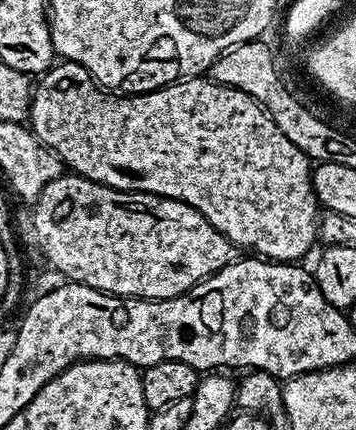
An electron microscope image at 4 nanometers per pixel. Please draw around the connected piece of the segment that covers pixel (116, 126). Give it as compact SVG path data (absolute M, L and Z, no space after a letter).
M67 60L53 65L52 69L39 79L39 82L32 96L30 129L41 144L60 157L61 163L71 173L101 182L103 186L112 186L116 190L140 190L143 194L157 194L163 198L173 198L190 204L210 225L218 228L218 232L222 232L222 236L229 238L241 251L251 252L265 260L296 264L301 261L300 257L312 245L317 245L318 213L316 214L316 210L318 211L318 203L312 187L313 163L297 146L290 144L286 136L282 136L278 124L274 124L274 120L264 111L264 107L259 106L246 92L236 90L233 86L223 86L213 82L211 77L199 76L175 81L171 85L162 86L158 90L145 94L117 96L115 93L101 89L86 67Z

